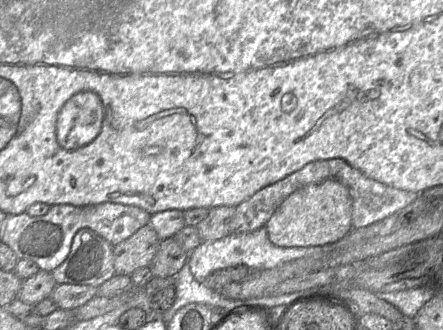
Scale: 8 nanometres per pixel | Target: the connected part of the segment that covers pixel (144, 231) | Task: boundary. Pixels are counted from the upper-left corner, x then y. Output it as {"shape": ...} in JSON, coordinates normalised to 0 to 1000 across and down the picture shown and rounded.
{"shape":[[[327,682],[300,712],[255,745],[262,830],[296,833],[307,815],[332,809],[350,779],[363,721],[339,685]]]}

